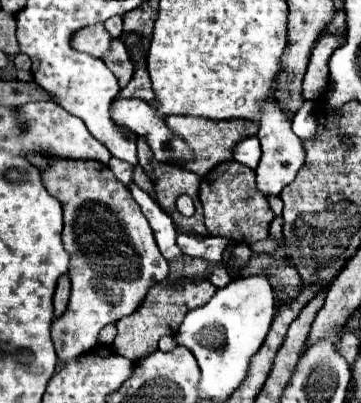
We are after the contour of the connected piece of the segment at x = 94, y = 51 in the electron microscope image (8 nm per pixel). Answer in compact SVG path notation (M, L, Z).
M103 23L82 27L82 31L76 31L74 39L72 39L74 49L84 51L84 53L98 57L98 59L110 49L110 43L112 43L112 37Z

